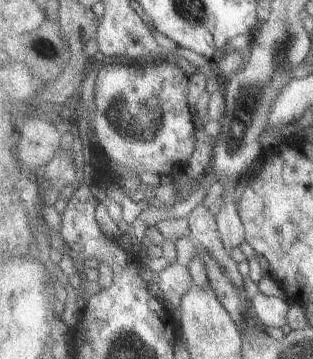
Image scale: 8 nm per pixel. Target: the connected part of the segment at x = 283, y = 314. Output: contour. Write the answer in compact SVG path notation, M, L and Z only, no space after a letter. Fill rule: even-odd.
M259 291L252 301L255 314L263 321L263 324L287 330L288 315L292 307L292 303L288 299L265 295Z

